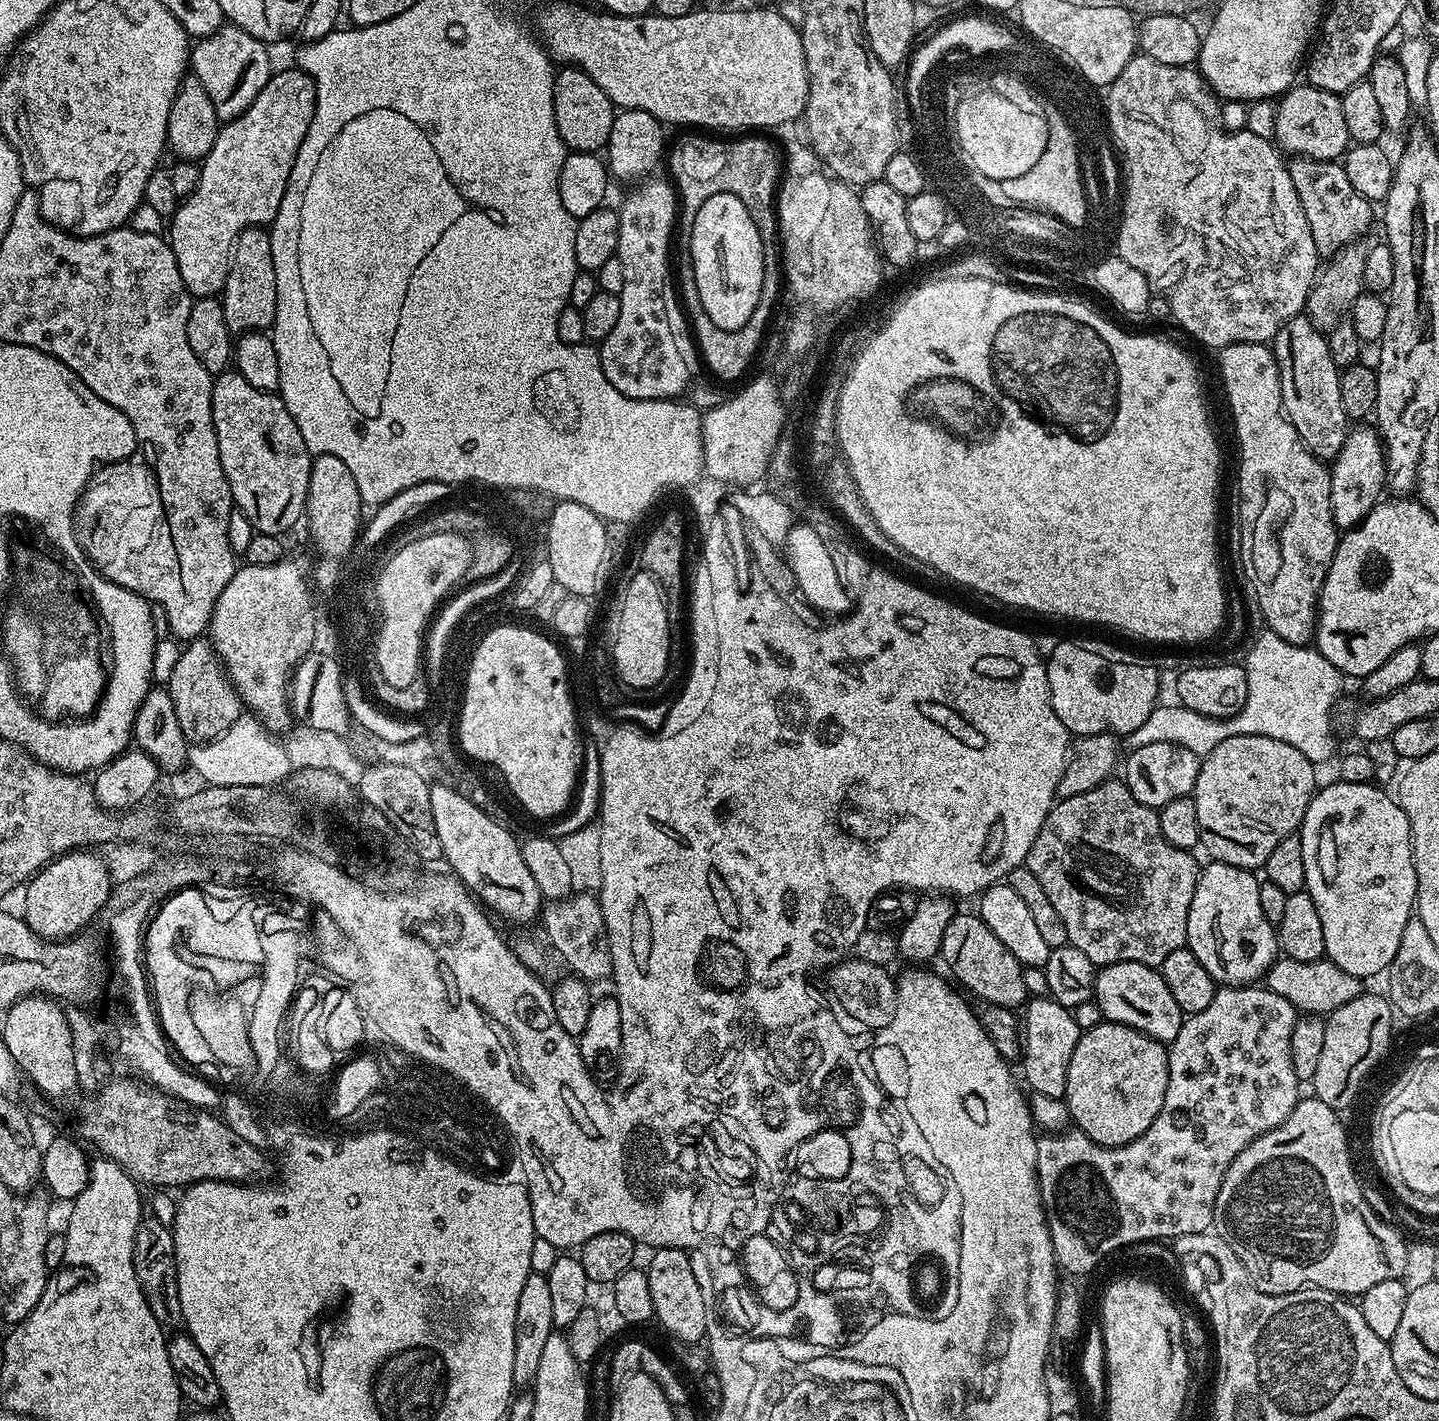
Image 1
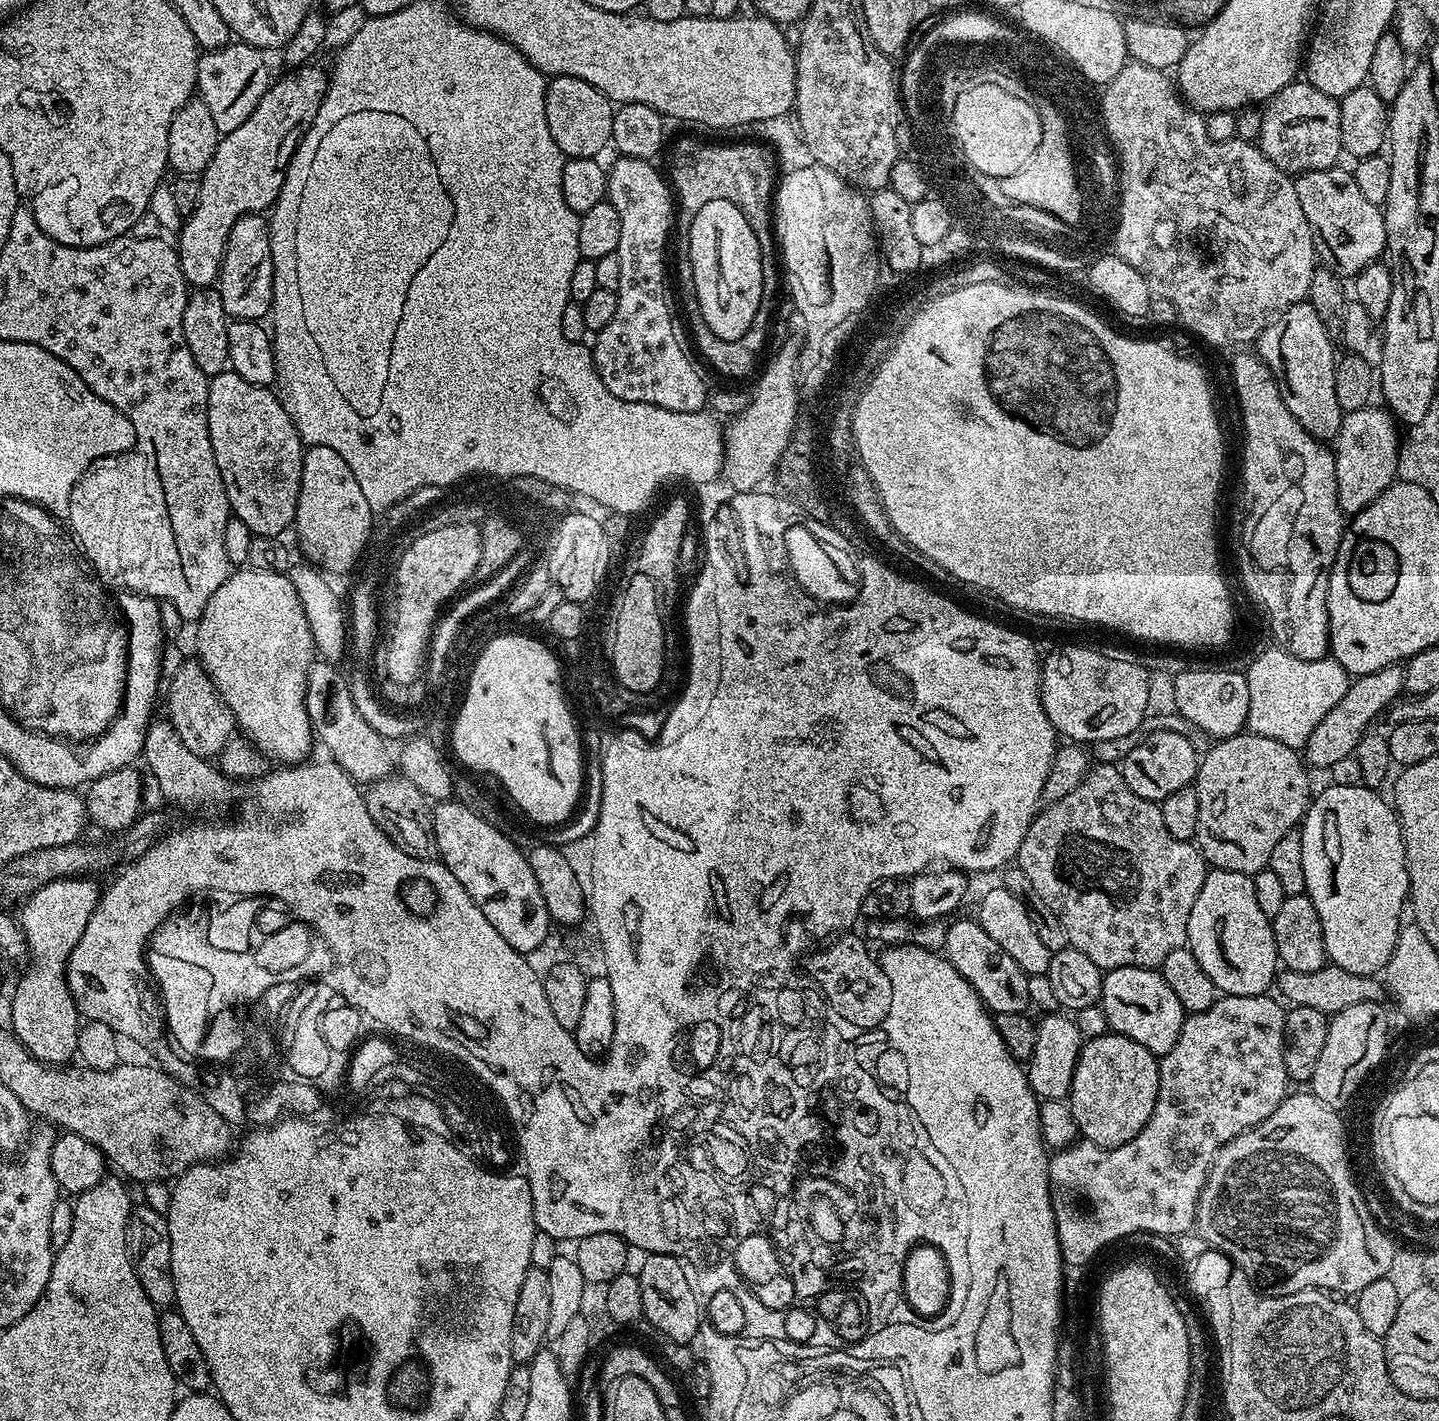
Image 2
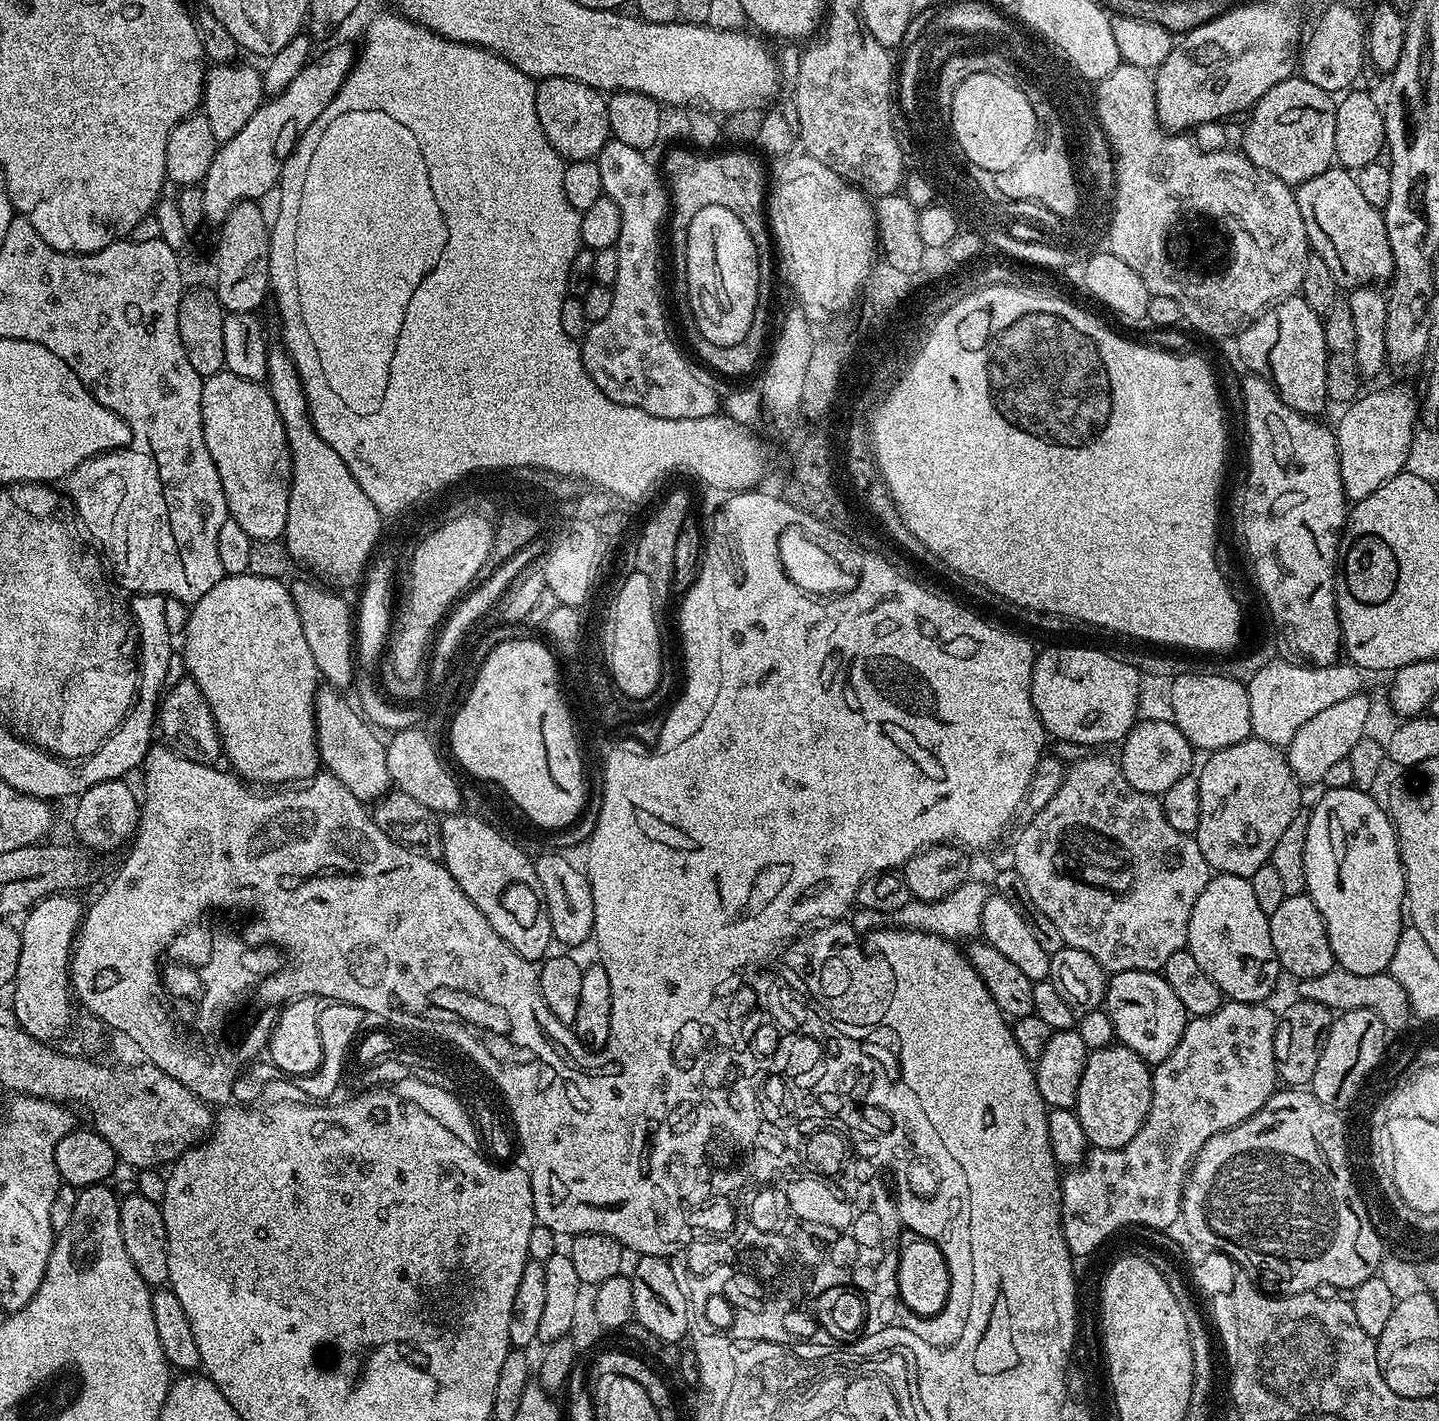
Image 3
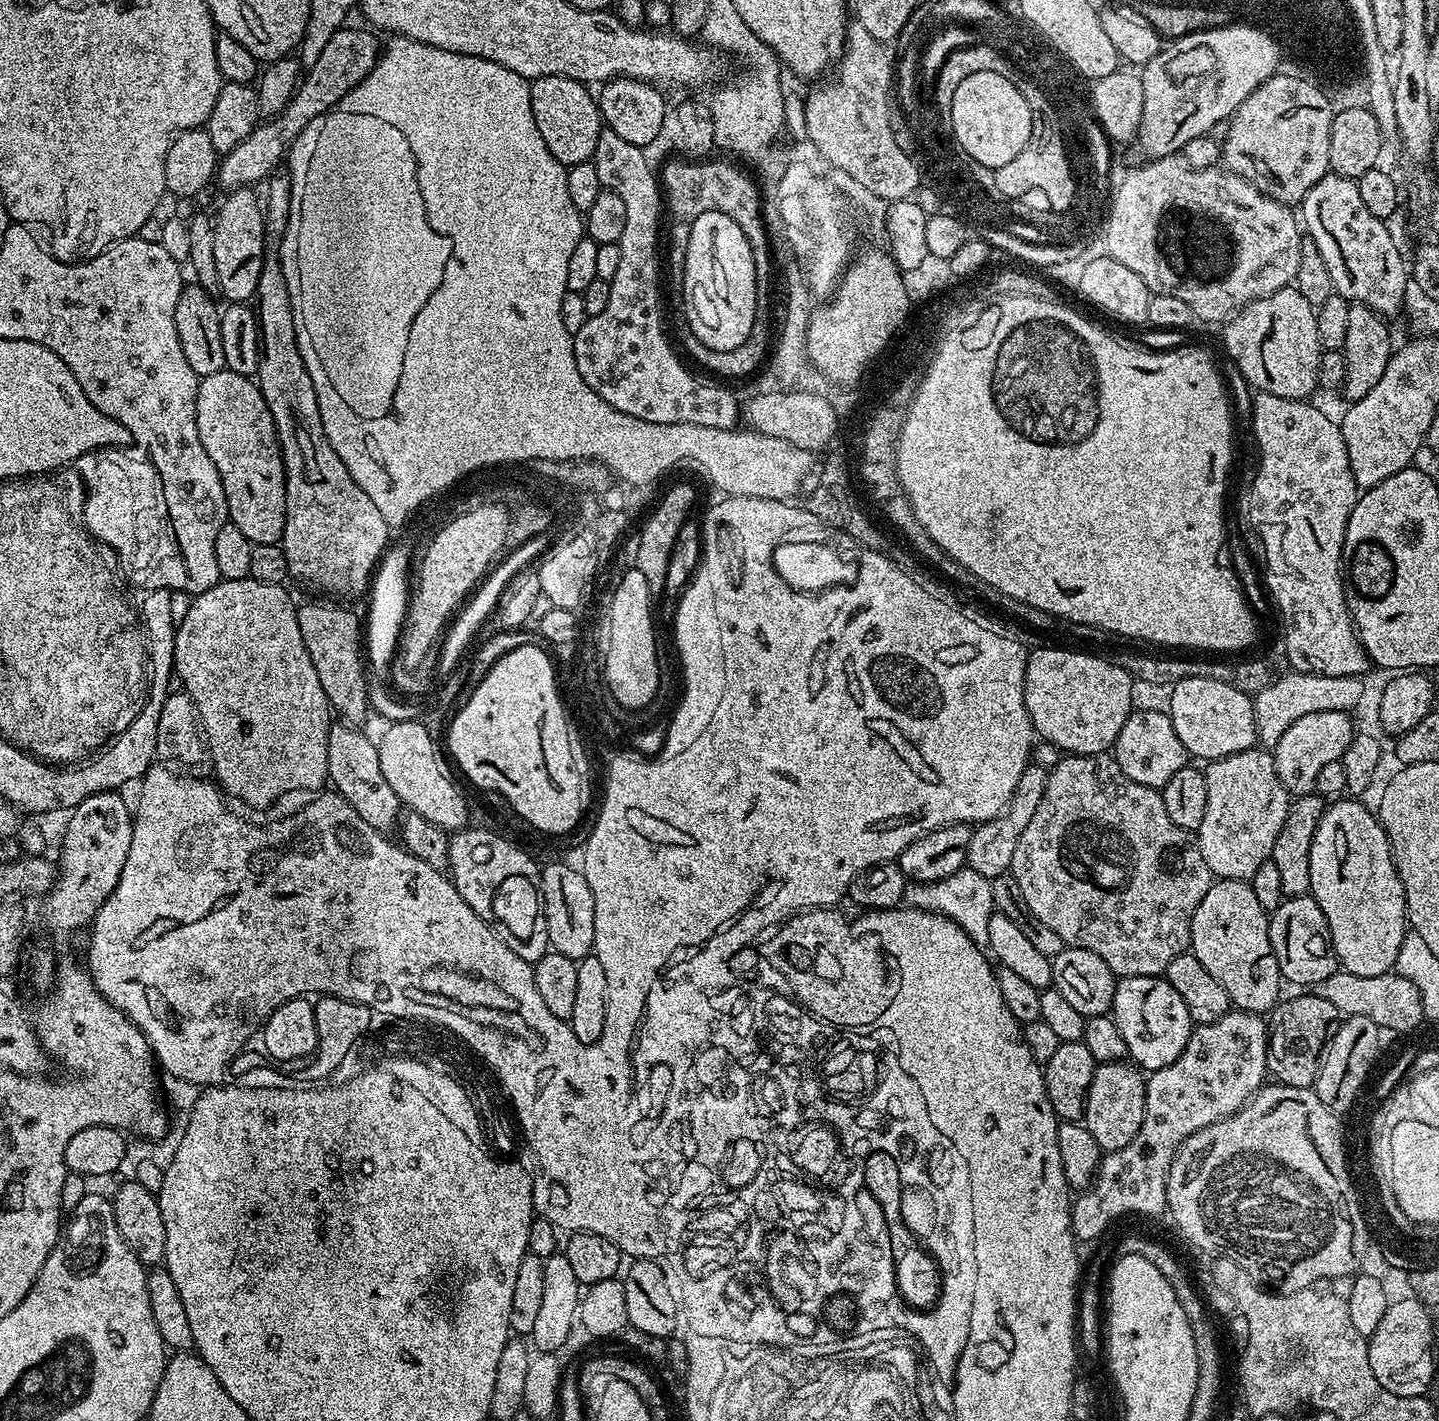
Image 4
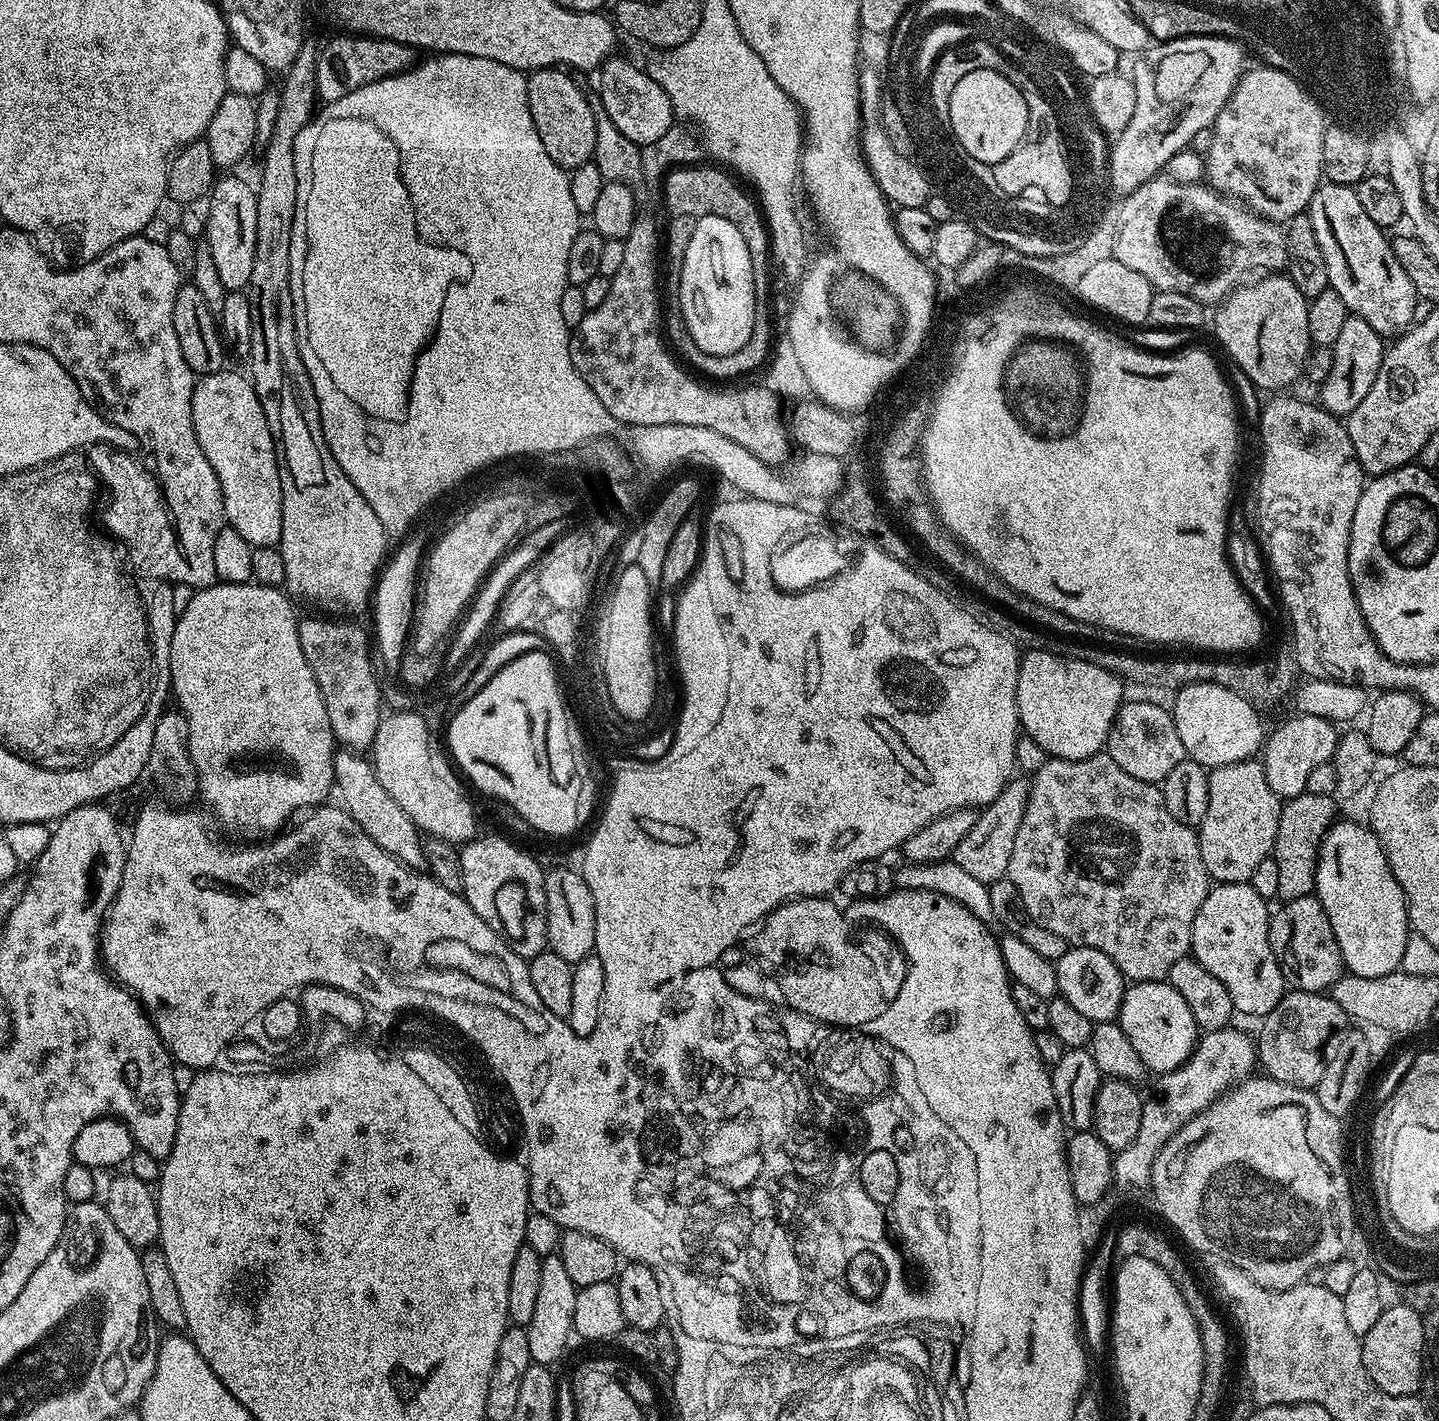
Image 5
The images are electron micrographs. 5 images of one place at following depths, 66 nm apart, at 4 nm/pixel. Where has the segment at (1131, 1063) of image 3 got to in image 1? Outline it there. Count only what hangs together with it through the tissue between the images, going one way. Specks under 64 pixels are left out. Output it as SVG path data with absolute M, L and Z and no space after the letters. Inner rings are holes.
M1104 1020L1098 1026L1081 1031L1078 1046L1074 1046L1074 1054L1070 1057L1070 1070L1066 1070L1066 1090L1062 1098L1068 1104L1072 1124L1079 1131L1085 1132L1095 1144L1117 1148L1134 1142L1134 1138L1150 1130L1150 1122L1154 1122L1154 1118L1158 1118L1158 1110L1162 1110L1167 1085L1167 1047L1130 1026Z

